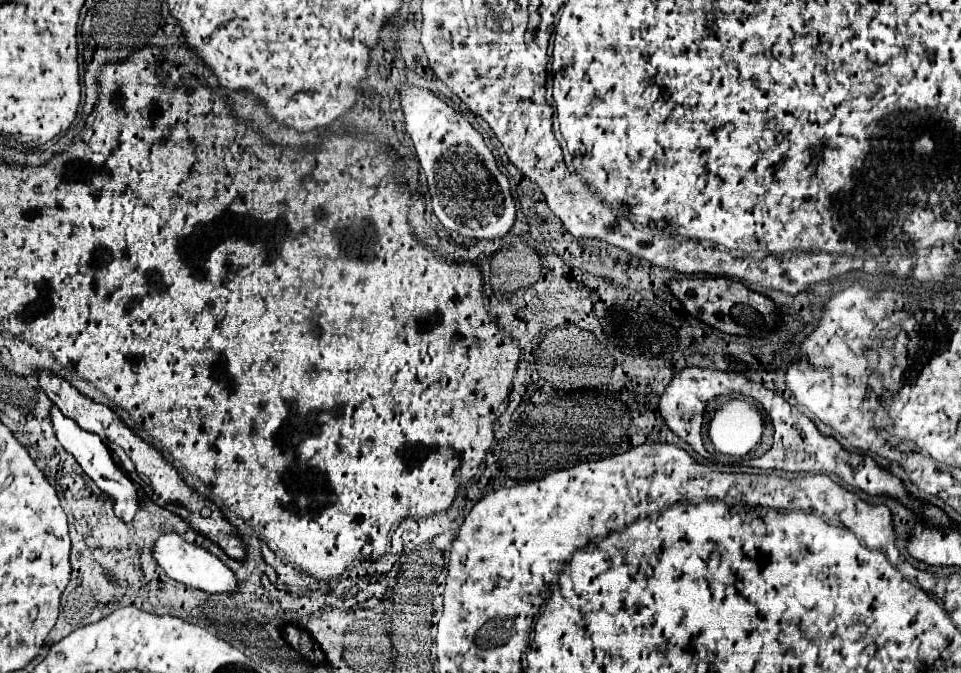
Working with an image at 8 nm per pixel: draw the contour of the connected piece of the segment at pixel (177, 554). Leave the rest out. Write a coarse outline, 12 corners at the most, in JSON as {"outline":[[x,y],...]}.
{"outline":[[175,532],[151,546],[169,578],[231,594],[235,574],[217,556]]}

